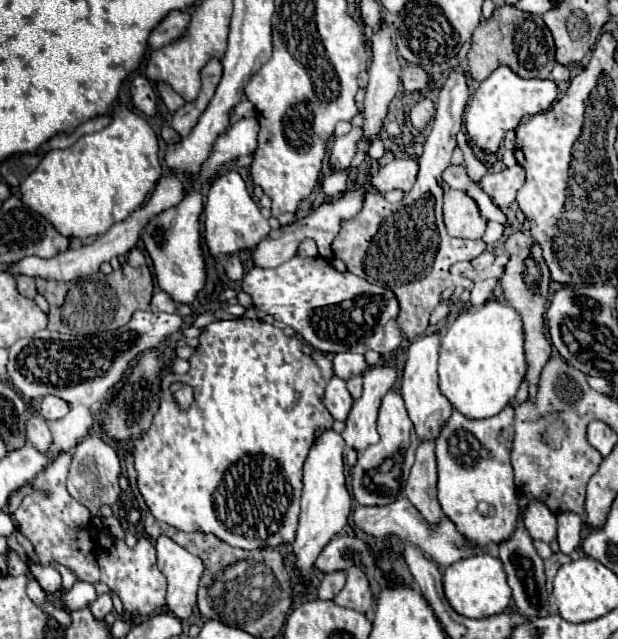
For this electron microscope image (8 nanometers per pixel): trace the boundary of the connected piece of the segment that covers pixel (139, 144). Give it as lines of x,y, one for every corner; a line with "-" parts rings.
119,107
113,115
113,123
99,133
83,135
77,143
69,149
51,149
37,169
19,185
19,193
23,203
27,203
33,211
43,215
47,221
55,225
59,233
65,237
89,237
89,235
103,235
113,223
123,221
135,209
139,209
145,197
155,189
161,177
159,165
159,145
153,129
149,123
139,117
137,113
129,111
127,107

